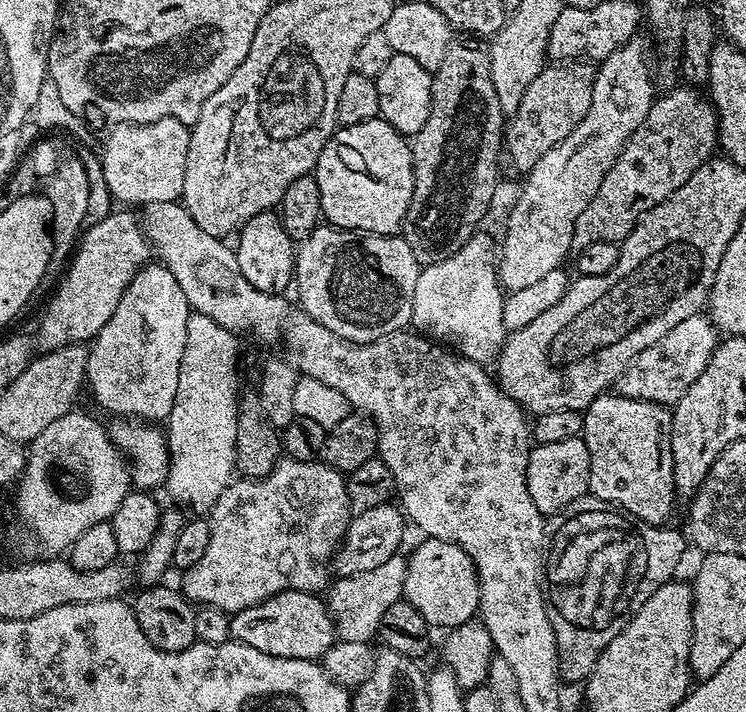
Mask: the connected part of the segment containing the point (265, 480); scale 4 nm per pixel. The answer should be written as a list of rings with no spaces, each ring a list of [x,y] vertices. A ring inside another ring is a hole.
[[[287,458],[281,459],[279,464],[274,466],[274,470],[270,474],[266,474],[262,478],[258,478],[257,480],[250,480],[247,478],[236,478],[233,479],[232,483],[228,485],[228,489],[226,489],[223,494],[218,498],[218,502],[216,505],[212,507],[212,511],[210,513],[210,519],[208,520],[208,525],[210,526],[210,542],[206,546],[206,554],[202,554],[201,560],[196,563],[195,566],[190,566],[184,573],[184,588],[182,588],[182,594],[186,599],[189,600],[193,605],[203,606],[206,608],[217,608],[218,610],[222,610],[226,613],[233,612],[241,612],[242,610],[246,610],[250,606],[258,606],[258,602],[264,602],[266,598],[270,598],[274,594],[278,594],[279,592],[310,592],[313,594],[320,594],[325,591],[329,587],[330,579],[328,580],[328,572],[330,576],[330,569],[334,564],[334,557],[336,554],[336,549],[340,547],[341,540],[344,539],[344,536],[348,532],[348,522],[352,519],[354,513],[352,511],[352,507],[350,506],[350,498],[348,497],[348,482],[345,476],[345,473],[342,473],[337,470],[337,468],[332,468],[329,464],[325,464],[320,460],[290,460]]]

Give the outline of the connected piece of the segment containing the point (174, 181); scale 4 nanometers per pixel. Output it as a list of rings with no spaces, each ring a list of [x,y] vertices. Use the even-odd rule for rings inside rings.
[[[158,118],[158,122],[145,124],[117,124],[111,129],[104,144],[102,159],[106,186],[110,186],[113,201],[124,206],[147,206],[154,202],[177,202],[182,197],[182,182],[186,182],[186,150],[190,150],[189,125],[178,118]]]

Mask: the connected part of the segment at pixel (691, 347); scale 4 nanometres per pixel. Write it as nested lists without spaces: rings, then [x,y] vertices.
[[[697,314],[685,318],[678,322],[678,326],[674,326],[674,330],[669,330],[663,338],[658,338],[654,346],[646,346],[642,354],[638,354],[630,361],[624,373],[616,379],[615,391],[626,398],[675,406],[682,398],[682,394],[686,394],[686,390],[694,386],[694,378],[702,374],[706,362],[710,362],[714,354],[717,343],[718,330],[707,315]]]

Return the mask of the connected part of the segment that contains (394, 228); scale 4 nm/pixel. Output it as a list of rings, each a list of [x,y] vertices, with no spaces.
[[[382,118],[358,122],[358,126],[337,127],[318,158],[314,175],[318,182],[318,194],[322,194],[322,216],[329,225],[373,236],[395,236],[401,231],[414,194],[412,145]]]

